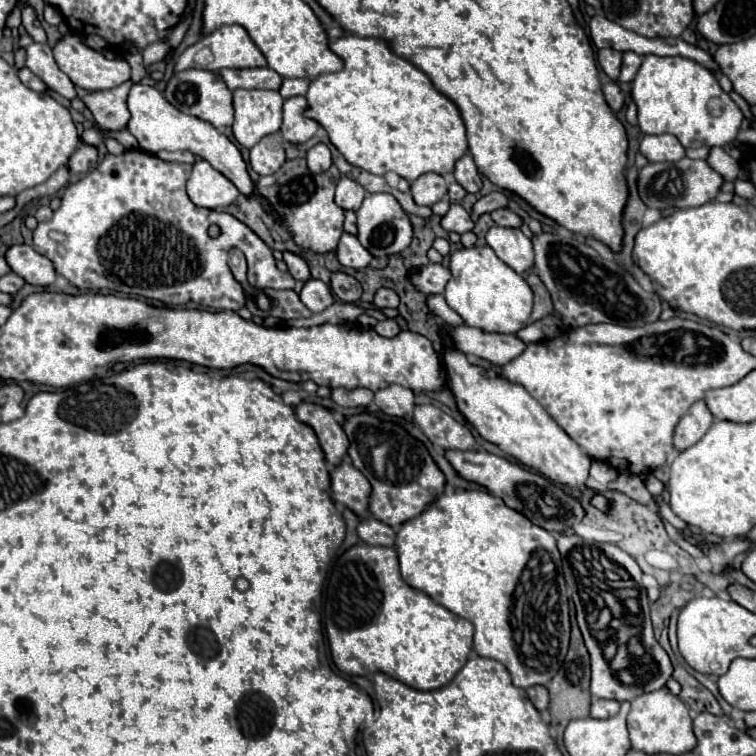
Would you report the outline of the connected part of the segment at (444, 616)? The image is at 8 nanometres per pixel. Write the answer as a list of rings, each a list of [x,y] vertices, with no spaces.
[[[362,541],[344,551],[326,575],[324,627],[332,659],[342,673],[366,677],[376,671],[382,671],[406,683],[408,687],[422,691],[444,687],[454,679],[454,675],[468,661],[474,637],[474,625],[470,621],[454,615],[434,599],[430,599],[426,593],[404,583],[404,579],[400,577],[398,553],[394,547],[372,547]]]

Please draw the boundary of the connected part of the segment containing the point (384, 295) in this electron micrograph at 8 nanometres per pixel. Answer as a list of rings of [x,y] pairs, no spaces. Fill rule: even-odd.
[[[382,287],[382,289],[378,289],[376,295],[374,295],[374,305],[376,305],[378,309],[382,309],[382,307],[392,307],[392,309],[396,309],[396,307],[400,305],[400,297],[396,295],[396,291]]]

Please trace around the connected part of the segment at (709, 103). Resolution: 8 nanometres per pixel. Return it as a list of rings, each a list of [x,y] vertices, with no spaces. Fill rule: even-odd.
[[[646,55],[632,81],[632,99],[638,105],[638,127],[644,135],[670,133],[688,147],[722,147],[736,139],[744,121],[738,105],[722,91],[714,75],[700,63],[686,57]]]

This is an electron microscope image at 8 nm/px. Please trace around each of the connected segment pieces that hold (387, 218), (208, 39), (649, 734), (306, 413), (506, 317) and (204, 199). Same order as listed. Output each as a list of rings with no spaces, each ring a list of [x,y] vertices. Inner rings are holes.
[[[372,193],[366,195],[362,207],[356,211],[358,217],[358,241],[374,255],[374,257],[388,257],[404,251],[412,241],[412,225],[408,215],[400,207],[400,203],[388,193]]]
[[[226,25],[216,29],[210,35],[200,37],[194,45],[190,45],[174,63],[174,73],[186,71],[186,69],[208,69],[208,71],[220,71],[220,69],[242,69],[242,67],[266,67],[266,59],[262,51],[256,47],[256,43],[250,39],[248,31],[242,25]],[[206,47],[210,53],[206,53]]]
[[[666,687],[632,699],[630,713],[628,713],[628,733],[630,733],[632,749],[644,751],[646,755],[658,755],[658,753],[682,755],[694,749],[696,745],[688,707],[676,695],[672,695]]]
[[[306,401],[296,405],[294,413],[296,413],[298,421],[310,425],[316,431],[316,437],[326,455],[326,461],[330,461],[332,465],[338,465],[342,461],[342,457],[346,455],[348,439],[346,439],[342,427],[338,425],[338,421],[332,417],[332,413],[322,405],[306,403]]]
[[[488,245],[454,251],[450,255],[450,271],[452,279],[446,285],[444,297],[464,323],[488,333],[518,333],[528,325],[532,289],[514,269],[498,259]]]
[[[196,161],[188,179],[188,197],[194,205],[206,209],[224,209],[236,201],[240,191],[230,179],[216,171],[208,161]]]

